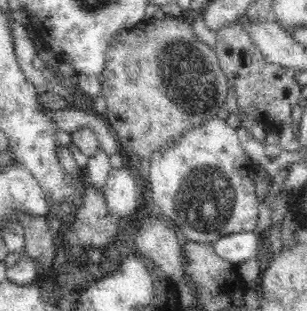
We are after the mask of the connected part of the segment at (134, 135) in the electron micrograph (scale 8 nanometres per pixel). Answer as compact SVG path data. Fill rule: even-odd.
M166 16L162 19L147 18L132 28L132 30L122 30L116 34L108 50L105 54L106 66L102 71L101 77L101 96L106 100L106 112L104 118L111 126L113 133L116 136L122 152L130 157L132 161L137 159L149 159L155 150L164 149L169 146L179 137L181 137L187 130L200 126L203 122L210 120L210 118L217 116L218 110L223 108L224 100L228 96L228 77L224 74L220 66L216 51L208 47L201 39L199 39L192 31L192 24L184 21L184 18Z

